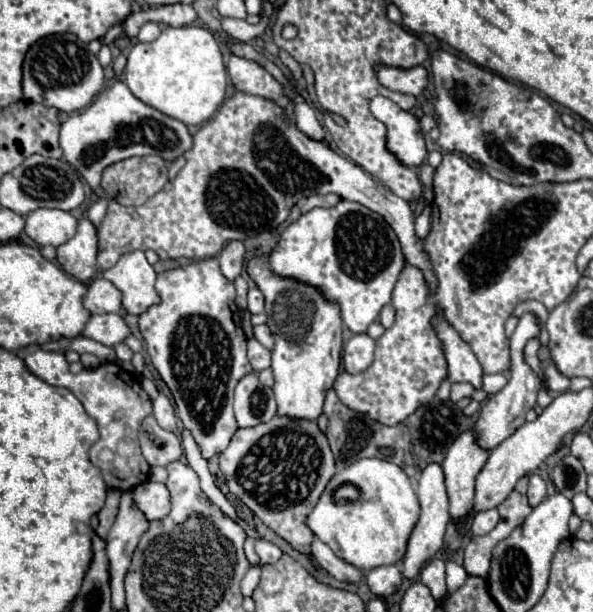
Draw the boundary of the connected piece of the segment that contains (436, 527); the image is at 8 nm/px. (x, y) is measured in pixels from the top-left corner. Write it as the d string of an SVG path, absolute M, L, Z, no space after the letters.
M429 464L421 472L421 478L417 482L417 496L419 496L419 504L421 504L421 516L409 536L407 552L401 562L401 566L403 566L401 574L405 580L415 580L419 576L425 560L431 560L437 554L437 550L443 546L443 536L445 536L447 522L449 522L449 500L447 500L447 492L445 492L443 468L439 464Z

